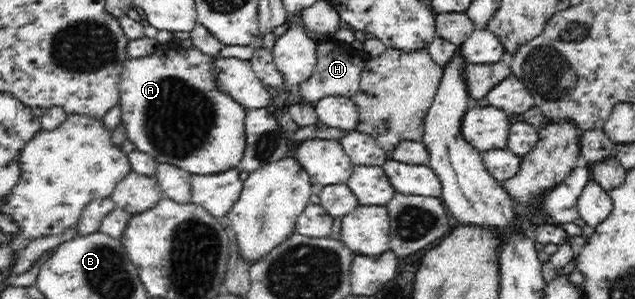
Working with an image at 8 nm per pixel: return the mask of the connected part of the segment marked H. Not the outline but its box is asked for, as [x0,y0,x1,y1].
[297,41,367,105]

